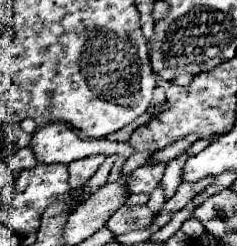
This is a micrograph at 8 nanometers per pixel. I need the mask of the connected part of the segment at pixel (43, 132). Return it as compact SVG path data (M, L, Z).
M53 122L39 128L33 134L33 152L39 162L51 164L69 164L79 158L87 158L89 154L118 155L129 158L134 154L128 142L109 141L105 138L97 140L81 140L69 126L63 122Z

